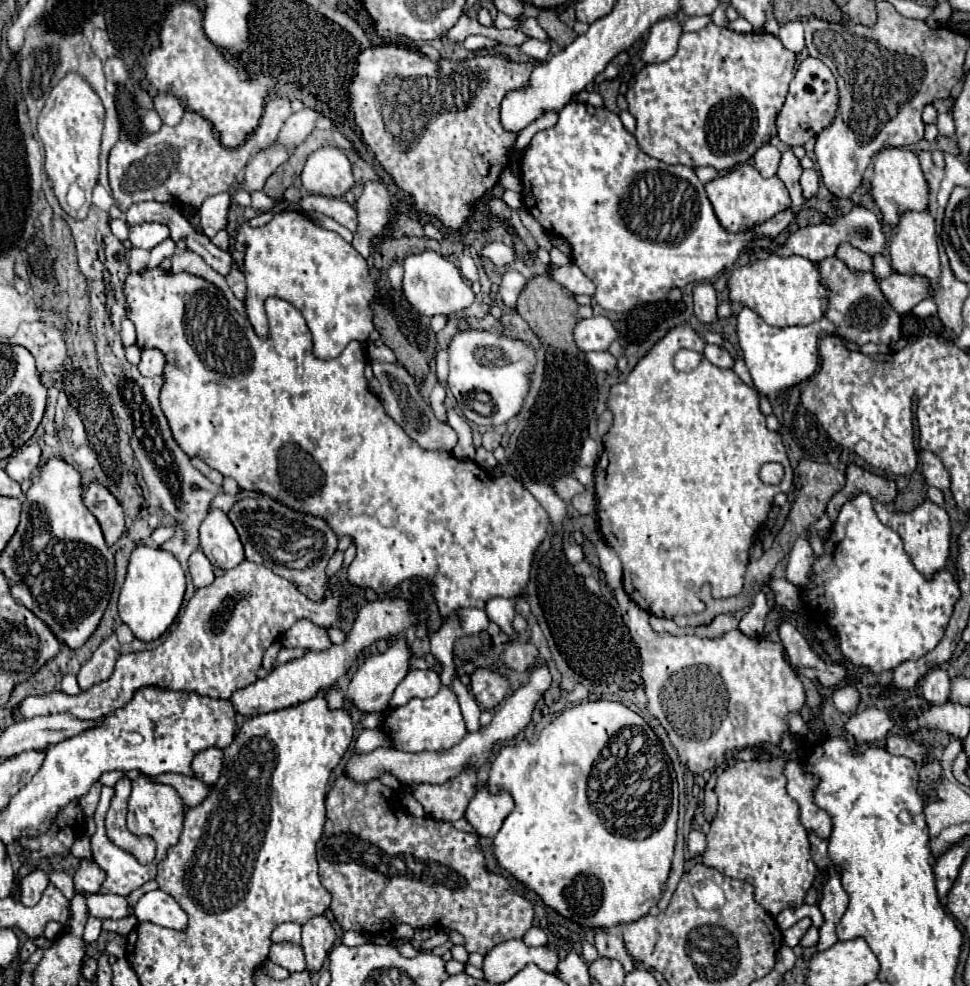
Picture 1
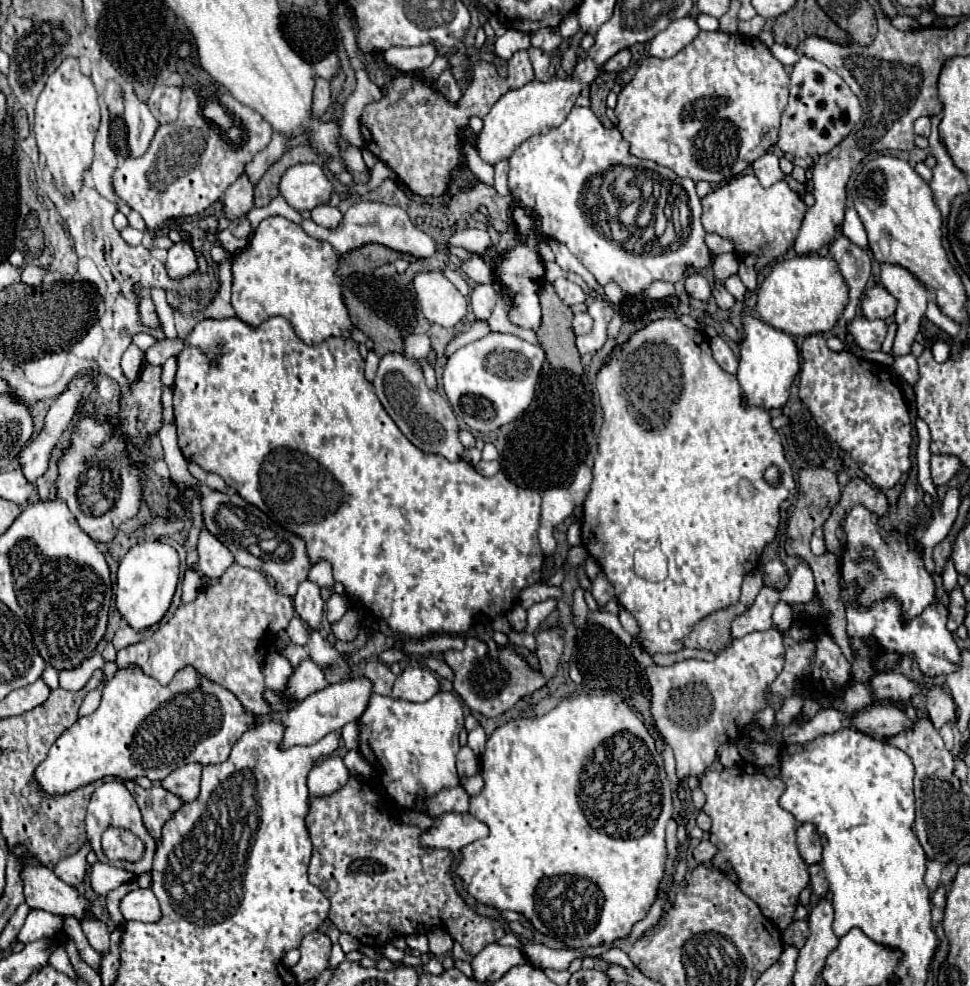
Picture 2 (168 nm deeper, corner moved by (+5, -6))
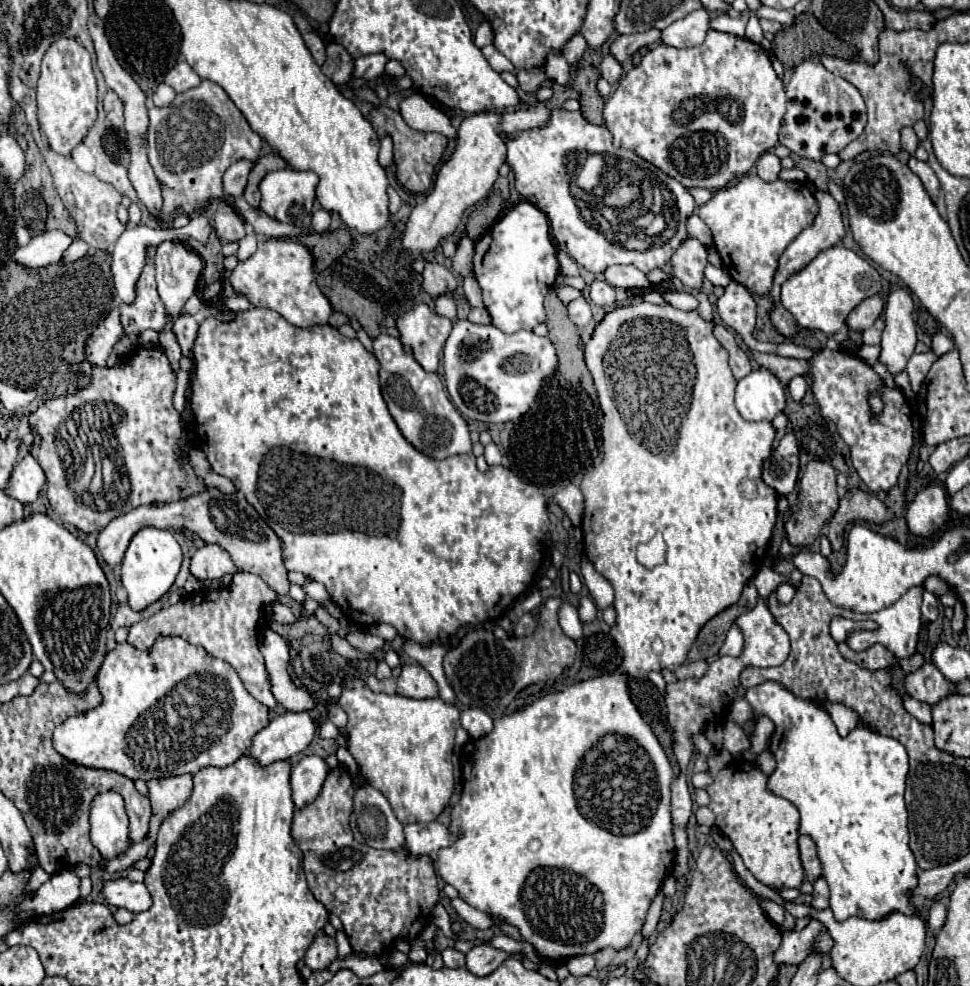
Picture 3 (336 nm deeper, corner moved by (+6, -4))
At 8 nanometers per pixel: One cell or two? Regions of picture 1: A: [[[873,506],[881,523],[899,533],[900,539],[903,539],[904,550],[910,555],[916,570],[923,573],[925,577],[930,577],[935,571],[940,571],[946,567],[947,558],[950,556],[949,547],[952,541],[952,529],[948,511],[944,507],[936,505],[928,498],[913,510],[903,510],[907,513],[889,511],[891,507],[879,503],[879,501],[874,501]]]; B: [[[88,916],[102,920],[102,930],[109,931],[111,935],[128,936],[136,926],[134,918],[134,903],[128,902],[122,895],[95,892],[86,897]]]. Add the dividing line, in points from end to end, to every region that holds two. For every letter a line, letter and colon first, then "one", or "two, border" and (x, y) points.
A: one
B: two, border (133, 916), (118, 919), (104, 918), (102, 920)

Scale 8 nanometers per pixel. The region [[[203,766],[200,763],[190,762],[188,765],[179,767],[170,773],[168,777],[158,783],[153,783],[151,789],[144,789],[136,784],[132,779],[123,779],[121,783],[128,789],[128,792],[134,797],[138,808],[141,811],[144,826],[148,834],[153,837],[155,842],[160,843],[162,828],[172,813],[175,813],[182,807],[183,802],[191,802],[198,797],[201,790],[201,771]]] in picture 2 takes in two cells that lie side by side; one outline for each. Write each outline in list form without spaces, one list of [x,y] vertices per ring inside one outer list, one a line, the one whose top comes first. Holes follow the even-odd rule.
[[[190,762],[162,779],[159,782],[160,786],[165,791],[170,791],[170,793],[179,797],[182,802],[194,801],[201,790],[202,768],[203,766],[200,763]]]
[[[123,779],[121,783],[134,797],[148,834],[153,837],[155,842],[160,843],[163,825],[172,813],[182,807],[183,802],[170,791],[165,791],[159,782],[153,783],[151,789],[140,787],[132,779]]]

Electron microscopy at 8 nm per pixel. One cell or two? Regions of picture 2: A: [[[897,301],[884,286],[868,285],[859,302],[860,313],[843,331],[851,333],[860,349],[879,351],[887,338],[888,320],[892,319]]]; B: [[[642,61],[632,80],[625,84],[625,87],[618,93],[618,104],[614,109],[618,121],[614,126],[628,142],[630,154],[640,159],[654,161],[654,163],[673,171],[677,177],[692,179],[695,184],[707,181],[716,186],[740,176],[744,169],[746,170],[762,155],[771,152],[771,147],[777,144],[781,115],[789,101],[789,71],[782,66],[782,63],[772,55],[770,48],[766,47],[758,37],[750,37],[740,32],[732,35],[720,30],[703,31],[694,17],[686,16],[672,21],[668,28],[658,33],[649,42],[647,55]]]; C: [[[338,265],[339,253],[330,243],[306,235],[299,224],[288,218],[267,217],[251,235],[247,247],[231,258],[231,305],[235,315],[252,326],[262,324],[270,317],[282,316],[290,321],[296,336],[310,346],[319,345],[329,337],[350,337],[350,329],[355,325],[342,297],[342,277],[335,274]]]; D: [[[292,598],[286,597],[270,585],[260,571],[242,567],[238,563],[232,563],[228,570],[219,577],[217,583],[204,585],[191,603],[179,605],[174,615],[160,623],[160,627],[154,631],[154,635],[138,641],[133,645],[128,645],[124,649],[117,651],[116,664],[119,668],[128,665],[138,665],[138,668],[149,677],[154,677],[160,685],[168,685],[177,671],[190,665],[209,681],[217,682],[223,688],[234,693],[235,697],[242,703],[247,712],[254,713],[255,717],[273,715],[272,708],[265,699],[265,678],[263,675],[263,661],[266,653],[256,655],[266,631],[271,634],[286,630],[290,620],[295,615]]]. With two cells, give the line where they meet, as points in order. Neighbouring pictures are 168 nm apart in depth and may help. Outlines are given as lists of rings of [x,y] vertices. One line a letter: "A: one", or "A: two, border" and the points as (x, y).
A: two, border (860, 313), (867, 319), (879, 318), (887, 321)
B: two, border (700, 29), (686, 46), (672, 56), (659, 58), (647, 55)
C: one
D: one

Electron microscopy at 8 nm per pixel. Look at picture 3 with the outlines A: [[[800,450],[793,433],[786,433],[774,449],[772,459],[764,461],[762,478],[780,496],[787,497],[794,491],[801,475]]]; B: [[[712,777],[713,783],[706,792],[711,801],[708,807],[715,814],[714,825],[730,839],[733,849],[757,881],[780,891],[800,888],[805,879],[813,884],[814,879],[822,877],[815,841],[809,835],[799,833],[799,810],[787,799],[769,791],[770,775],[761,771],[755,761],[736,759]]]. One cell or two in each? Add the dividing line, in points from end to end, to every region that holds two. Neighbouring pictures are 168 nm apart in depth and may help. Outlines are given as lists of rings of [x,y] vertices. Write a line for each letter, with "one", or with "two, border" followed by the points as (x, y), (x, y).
A: one
B: two, border (800, 834), (797, 839), (797, 848), (805, 878)

